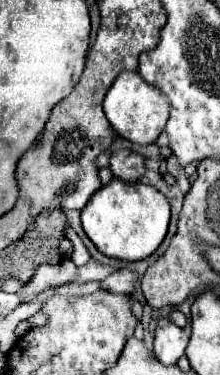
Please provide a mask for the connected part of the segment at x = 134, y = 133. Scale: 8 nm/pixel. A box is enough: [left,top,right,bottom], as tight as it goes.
[103,71,169,145]

